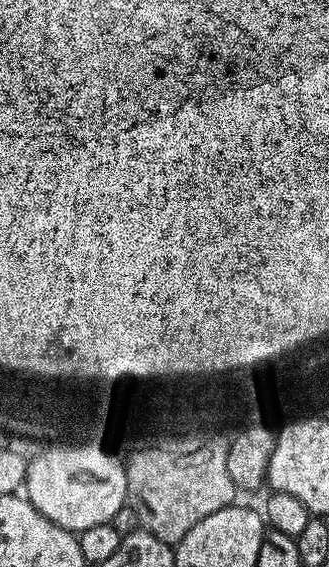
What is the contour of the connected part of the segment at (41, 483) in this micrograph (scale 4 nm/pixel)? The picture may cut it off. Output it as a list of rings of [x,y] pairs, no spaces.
[[[67,444],[62,447],[63,462],[47,454],[30,463],[25,483],[25,497],[53,524],[78,532],[93,524],[110,522],[129,498],[127,468],[111,458],[111,450],[98,444]]]

